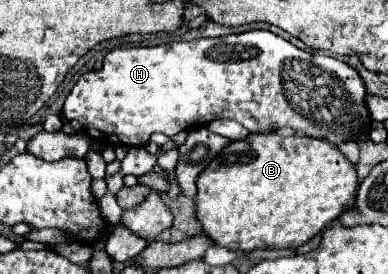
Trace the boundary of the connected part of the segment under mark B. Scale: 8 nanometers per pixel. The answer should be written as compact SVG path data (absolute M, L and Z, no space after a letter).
M276 131L256 135L250 133L242 141L232 141L220 151L220 155L200 173L196 181L196 211L202 221L204 233L218 245L230 251L252 249L296 249L314 235L318 235L326 223L338 219L342 211L348 211L356 203L358 175L356 165L350 163L336 145L326 139L314 139L308 135L280 135Z

